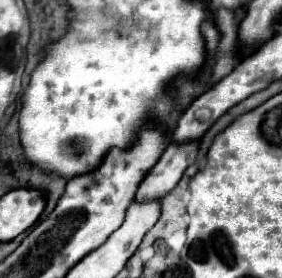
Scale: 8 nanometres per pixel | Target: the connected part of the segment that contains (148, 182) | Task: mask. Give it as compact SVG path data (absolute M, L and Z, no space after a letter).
M170 143L168 149L162 153L160 161L154 169L144 177L136 191L136 201L148 201L148 199L164 199L180 181L184 169L186 169L186 153L190 149L198 149L196 143L184 143L176 145Z

